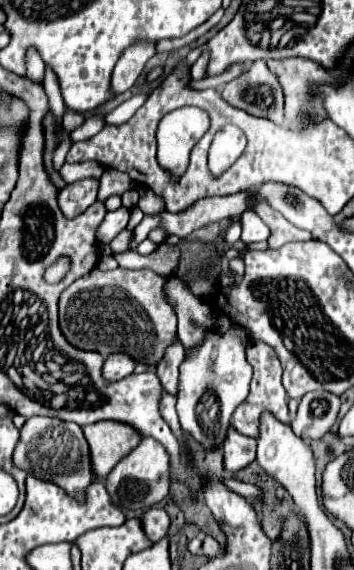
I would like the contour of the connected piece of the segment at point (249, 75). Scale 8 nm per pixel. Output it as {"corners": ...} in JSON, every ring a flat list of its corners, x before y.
{"corners":[[254,61,240,77,230,81,222,97,254,117,270,119,276,125,284,121,284,91,264,61]]}

